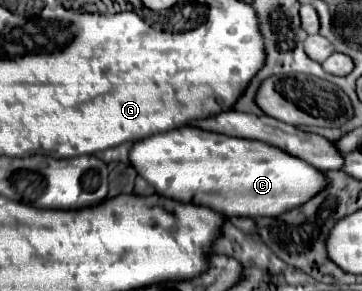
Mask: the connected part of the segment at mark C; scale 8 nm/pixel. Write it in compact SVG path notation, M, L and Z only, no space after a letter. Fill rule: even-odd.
M183 126L135 142L129 162L157 194L201 204L223 216L279 216L317 196L325 178L311 164L263 142Z

